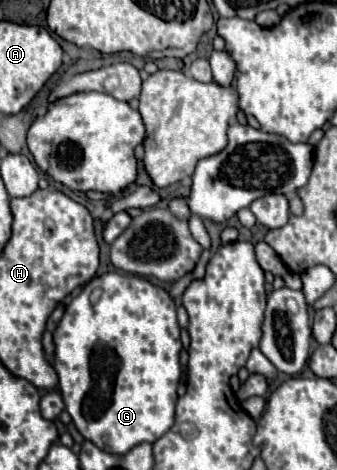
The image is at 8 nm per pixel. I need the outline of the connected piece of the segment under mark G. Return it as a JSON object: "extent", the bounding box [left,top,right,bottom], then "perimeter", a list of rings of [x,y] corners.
{"extent":[54,272,180,454],"perimeter":[[[108,272],[92,278],[66,306],[54,332],[54,368],[60,378],[60,394],[78,432],[110,454],[126,454],[142,442],[156,442],[174,424],[176,388],[180,382],[180,326],[176,306],[168,292],[144,278]]]}

